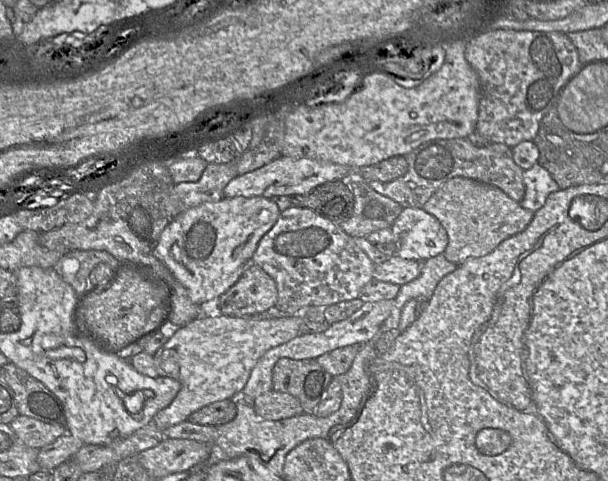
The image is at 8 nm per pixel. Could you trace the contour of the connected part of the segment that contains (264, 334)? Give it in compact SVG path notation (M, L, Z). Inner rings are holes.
M212 307L212 308L210 308L209 315L202 315L202 316L194 319L193 321L191 321L189 324L187 324L183 327L180 327L180 328L176 328L174 330L174 333L172 334L172 336L154 354L154 361L155 361L159 376L174 378L174 379L180 381L180 383L181 383L181 388L180 388L178 394L176 395L176 397L174 398L174 400L170 403L170 405L168 405L164 409L160 410L155 415L154 421L155 421L156 425L158 426L158 428L161 431L164 431L165 429L167 429L168 427L170 427L172 425L175 425L182 421L188 420L189 416L196 410L198 410L210 403L213 403L215 401L231 398L236 393L241 392L243 390L243 388L245 387L245 385L250 377L251 371L254 368L254 366L256 365L256 363L258 362L258 360L269 349L279 346L281 344L284 344L284 343L292 340L296 336L298 336L300 334L300 326L304 320L308 320L308 319L304 318L302 312L299 312L299 314L293 314L293 316L269 316L269 310L267 310L260 314L253 314L252 316L230 317L230 316L226 316L226 315L218 313Z

